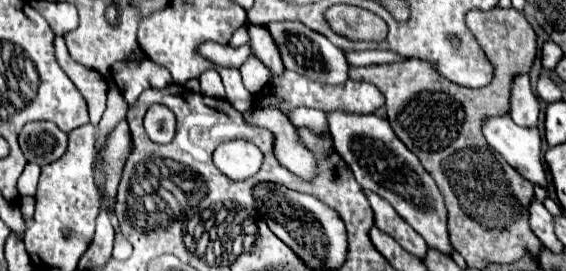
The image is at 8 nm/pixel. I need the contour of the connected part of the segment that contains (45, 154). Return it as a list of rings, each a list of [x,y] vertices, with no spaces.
[[[29,122],[19,134],[19,146],[39,166],[59,160],[67,150],[67,134],[53,122]]]

